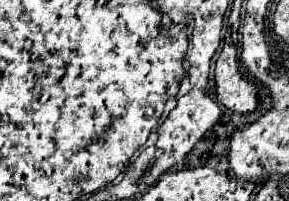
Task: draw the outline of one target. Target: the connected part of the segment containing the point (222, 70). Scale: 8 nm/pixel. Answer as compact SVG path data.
M225 43L215 63L215 93L217 101L231 111L247 113L257 107L257 87L239 75L239 59L233 43Z

